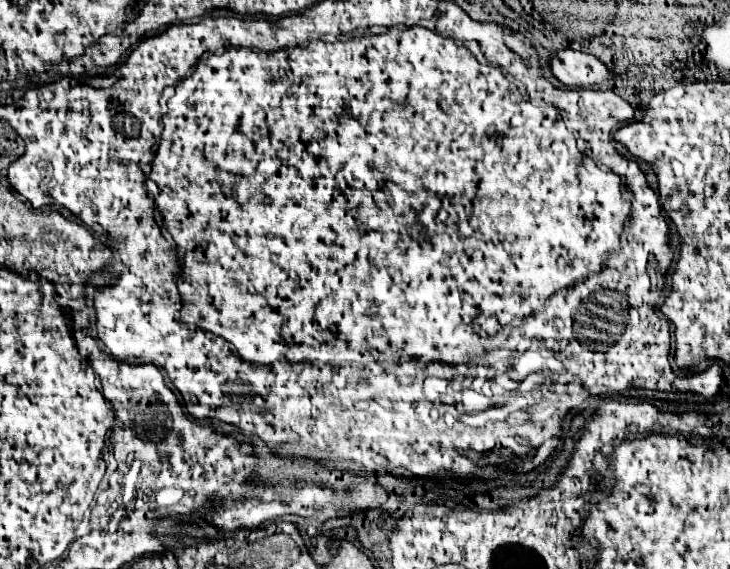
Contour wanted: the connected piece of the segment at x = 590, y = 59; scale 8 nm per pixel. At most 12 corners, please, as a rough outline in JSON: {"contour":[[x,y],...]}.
{"contour":[[571,49],[549,59],[553,77],[569,87],[615,79],[597,57]]}

